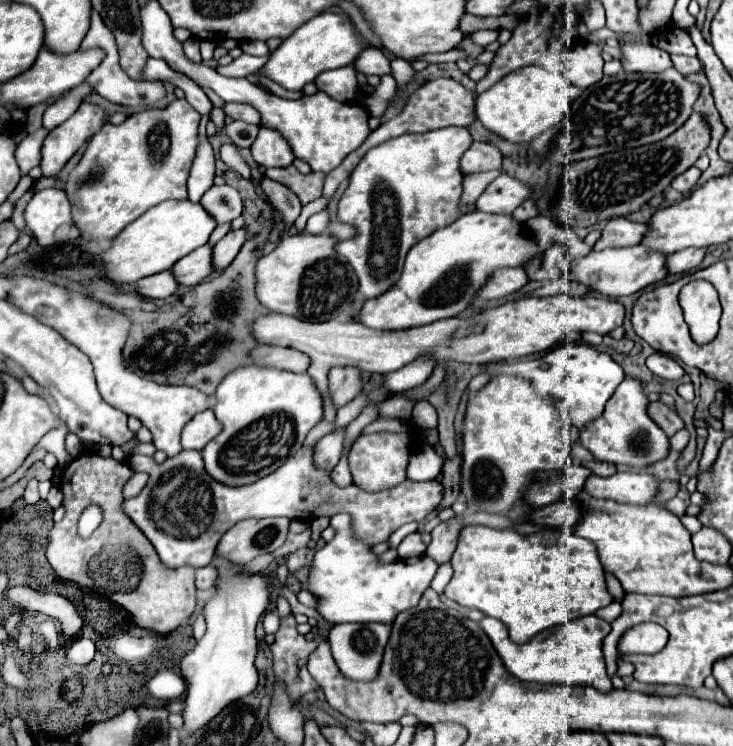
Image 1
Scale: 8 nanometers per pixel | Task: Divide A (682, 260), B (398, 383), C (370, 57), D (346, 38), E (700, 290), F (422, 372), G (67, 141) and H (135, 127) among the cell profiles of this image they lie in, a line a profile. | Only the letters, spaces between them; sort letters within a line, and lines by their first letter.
A
B F
C
D
E
G
H

